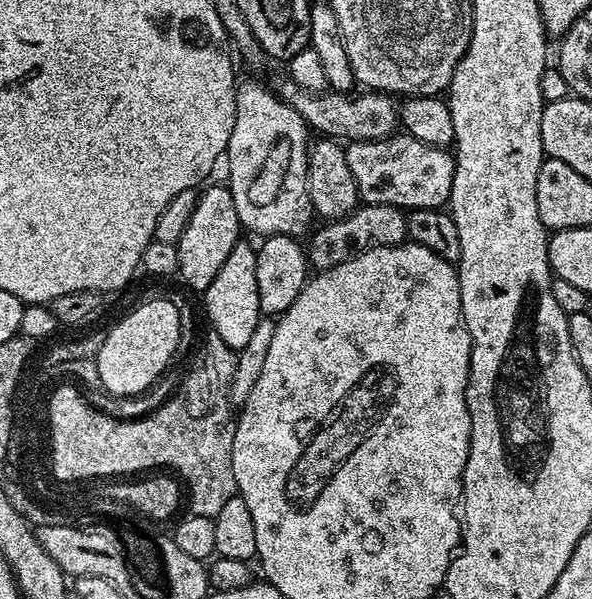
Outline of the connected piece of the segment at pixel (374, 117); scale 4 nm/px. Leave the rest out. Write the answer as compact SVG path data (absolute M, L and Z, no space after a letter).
M283 79L279 89L277 88L277 96L301 115L309 130L315 133L317 131L327 139L342 139L347 143L379 141L382 137L392 136L400 124L396 98L378 91L363 91L360 97L334 91L306 93L301 91L301 87L297 87L297 83Z

